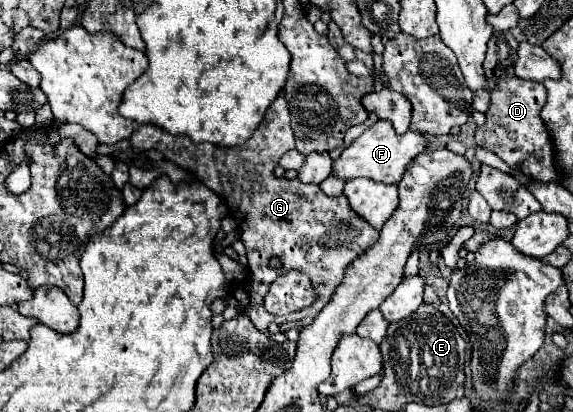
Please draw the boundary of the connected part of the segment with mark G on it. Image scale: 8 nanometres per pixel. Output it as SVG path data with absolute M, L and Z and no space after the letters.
M283 94L273 100L273 106L269 106L265 112L263 122L243 146L225 148L209 142L195 144L189 136L173 136L153 124L137 126L129 142L139 150L161 150L167 160L183 170L195 172L197 178L221 198L227 194L229 202L241 202L235 204L231 212L241 226L241 240L247 248L249 270L255 270L255 276L251 276L247 282L235 284L231 292L239 300L239 314L247 314L257 328L265 328L269 322L275 322L275 316L265 316L259 312L261 298L267 294L269 284L273 282L275 270L269 268L271 256L281 258L283 270L305 272L317 288L319 304L325 306L331 300L335 286L341 284L345 266L371 248L379 238L379 232L351 210L345 194L327 196L315 184L275 178L273 170L279 166L281 156L295 148L291 114Z

